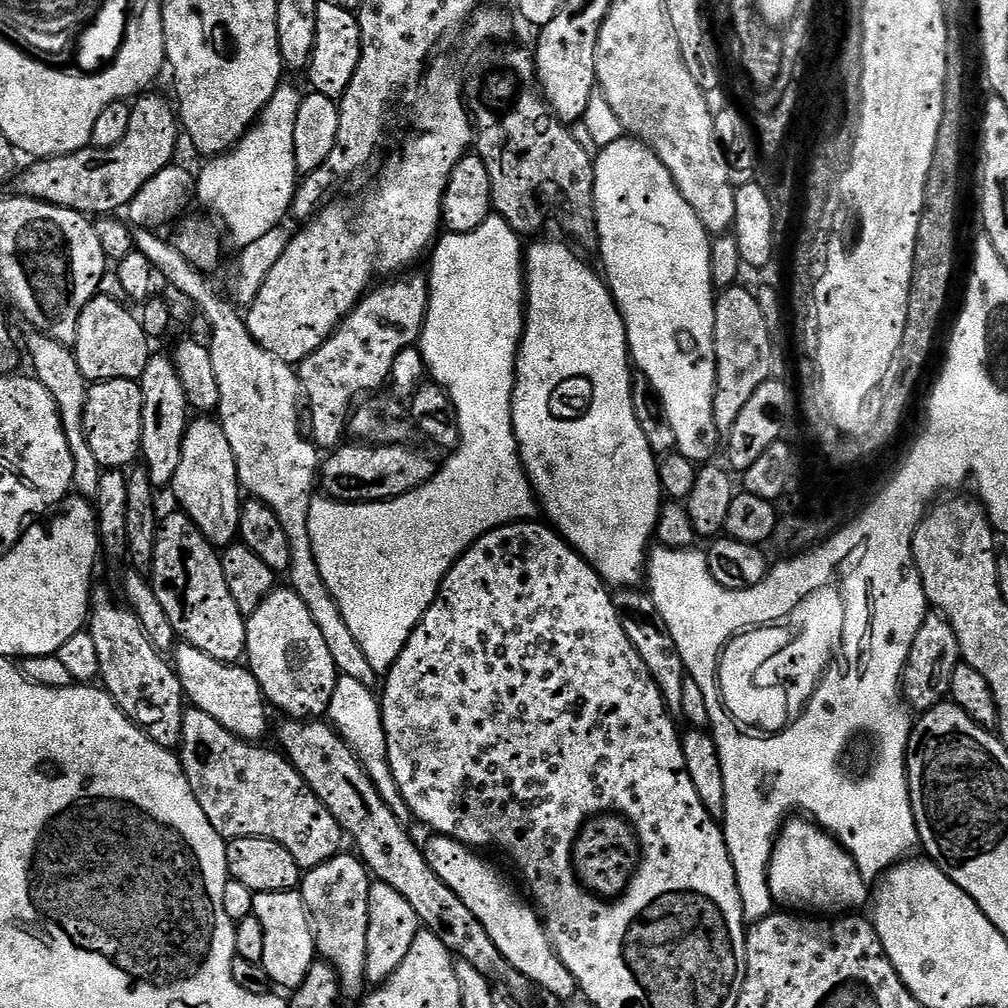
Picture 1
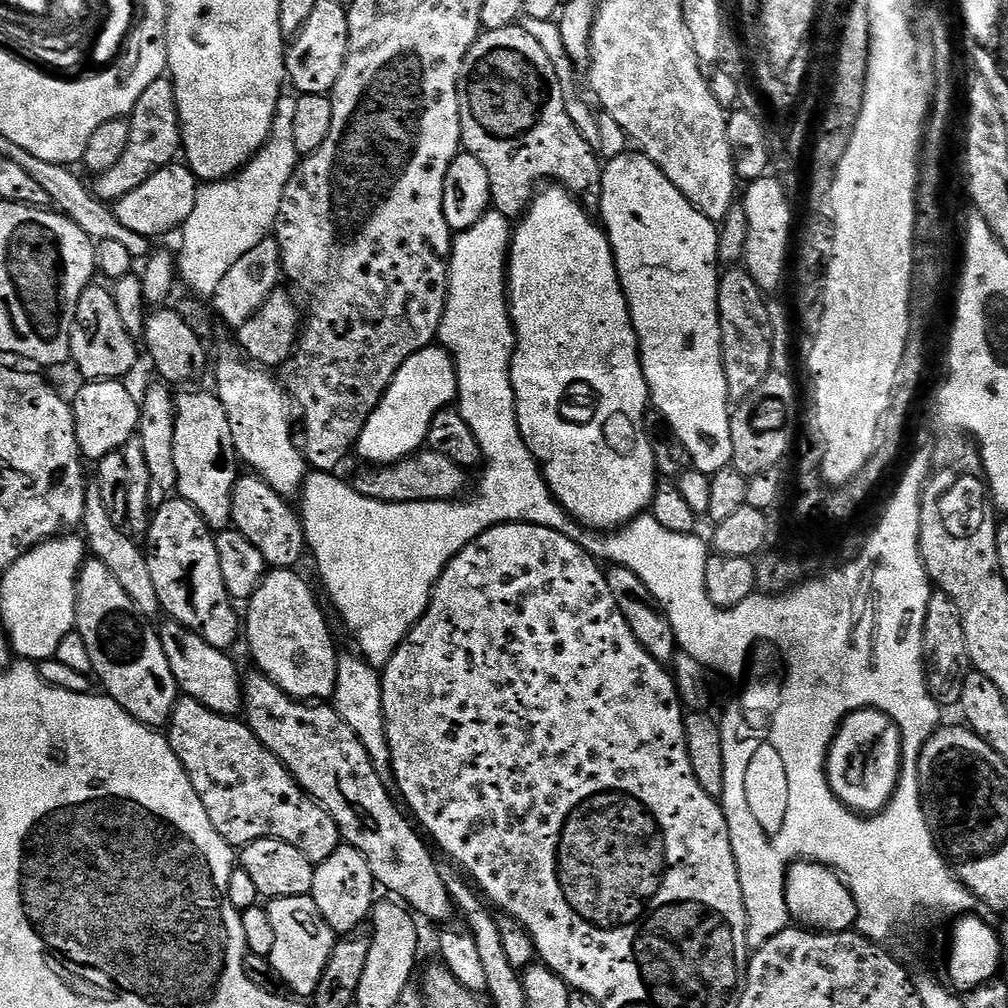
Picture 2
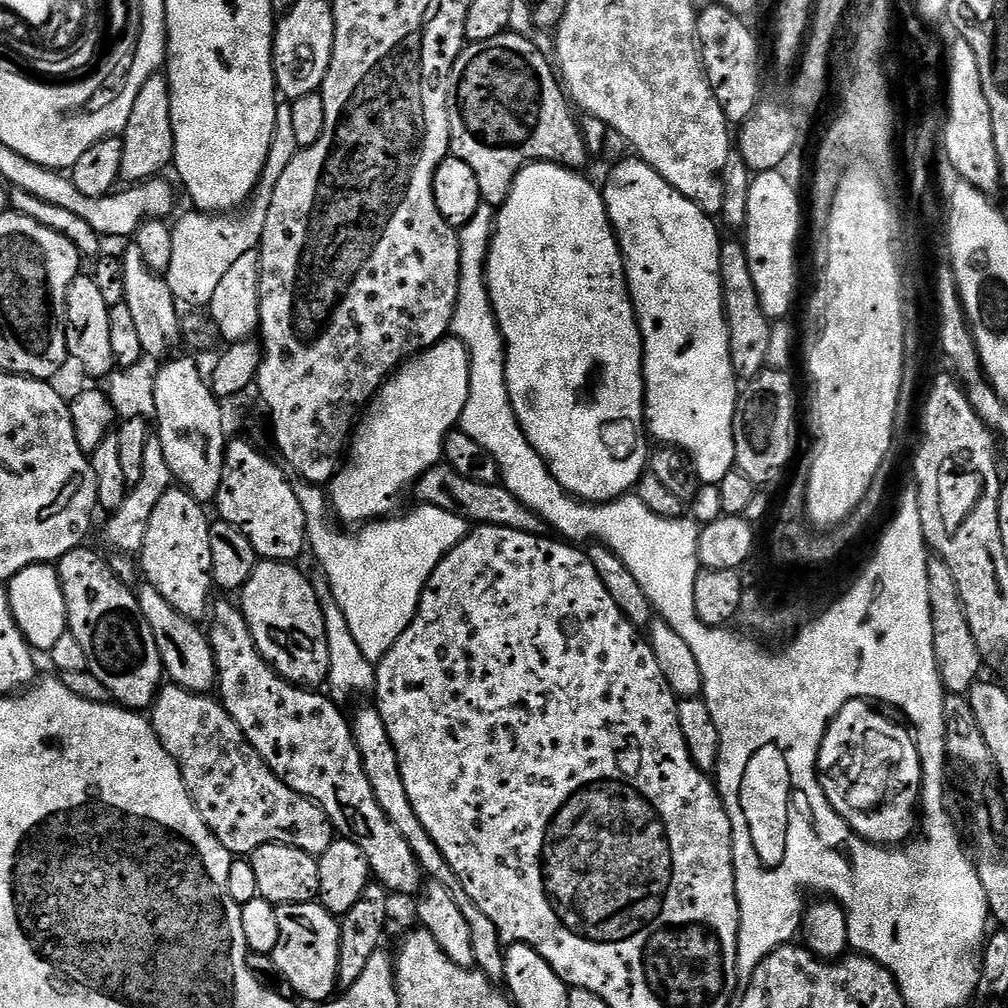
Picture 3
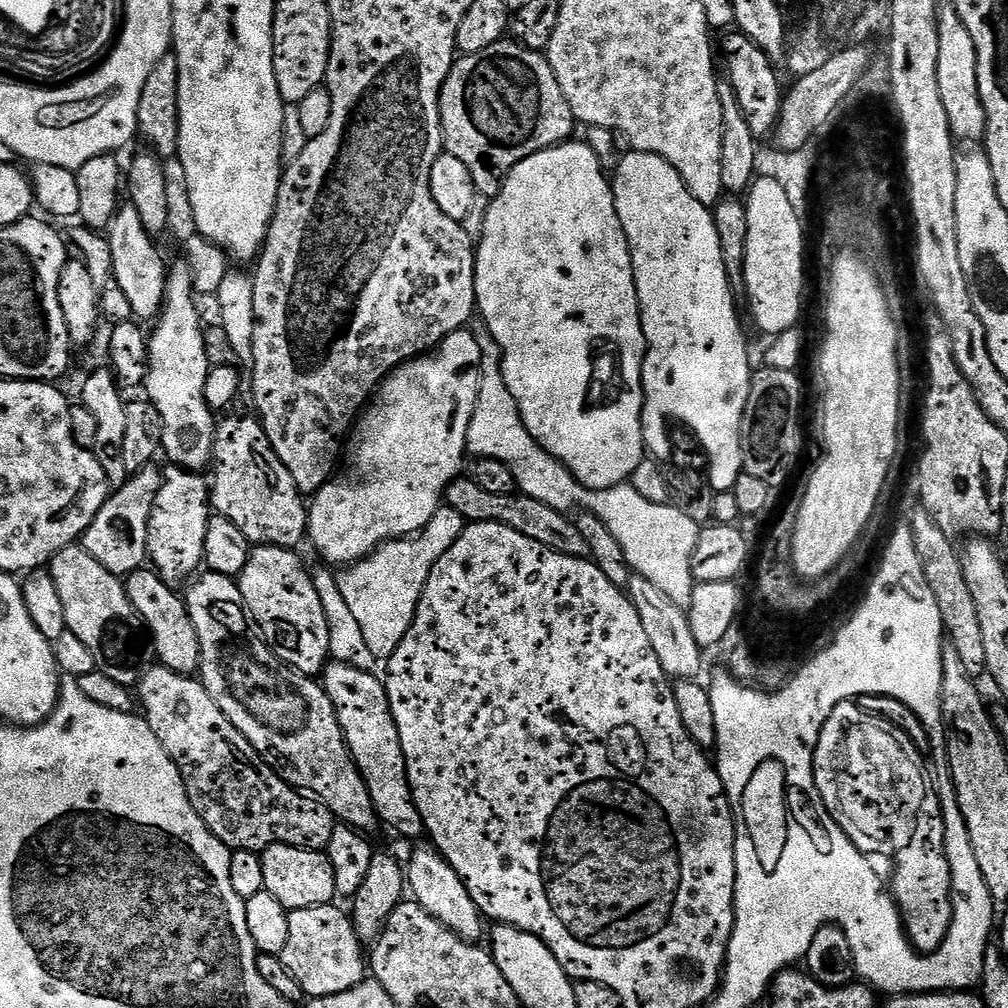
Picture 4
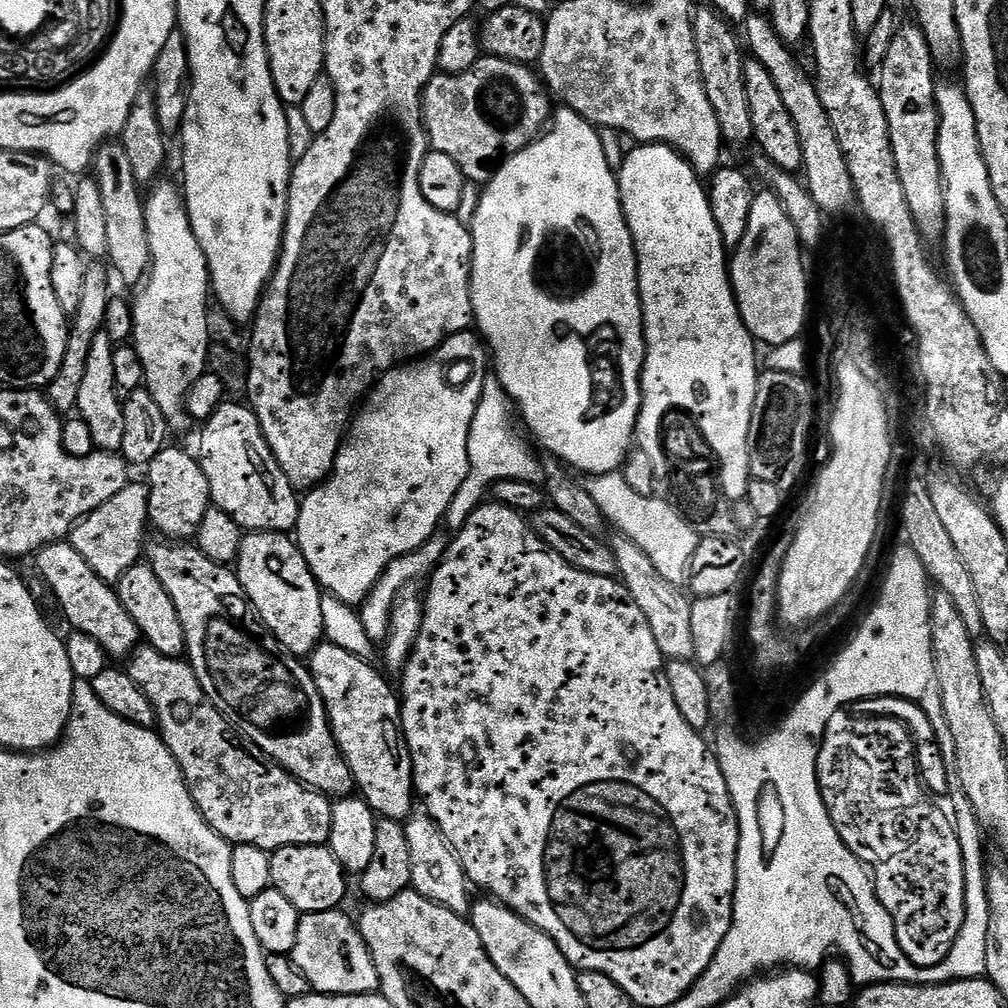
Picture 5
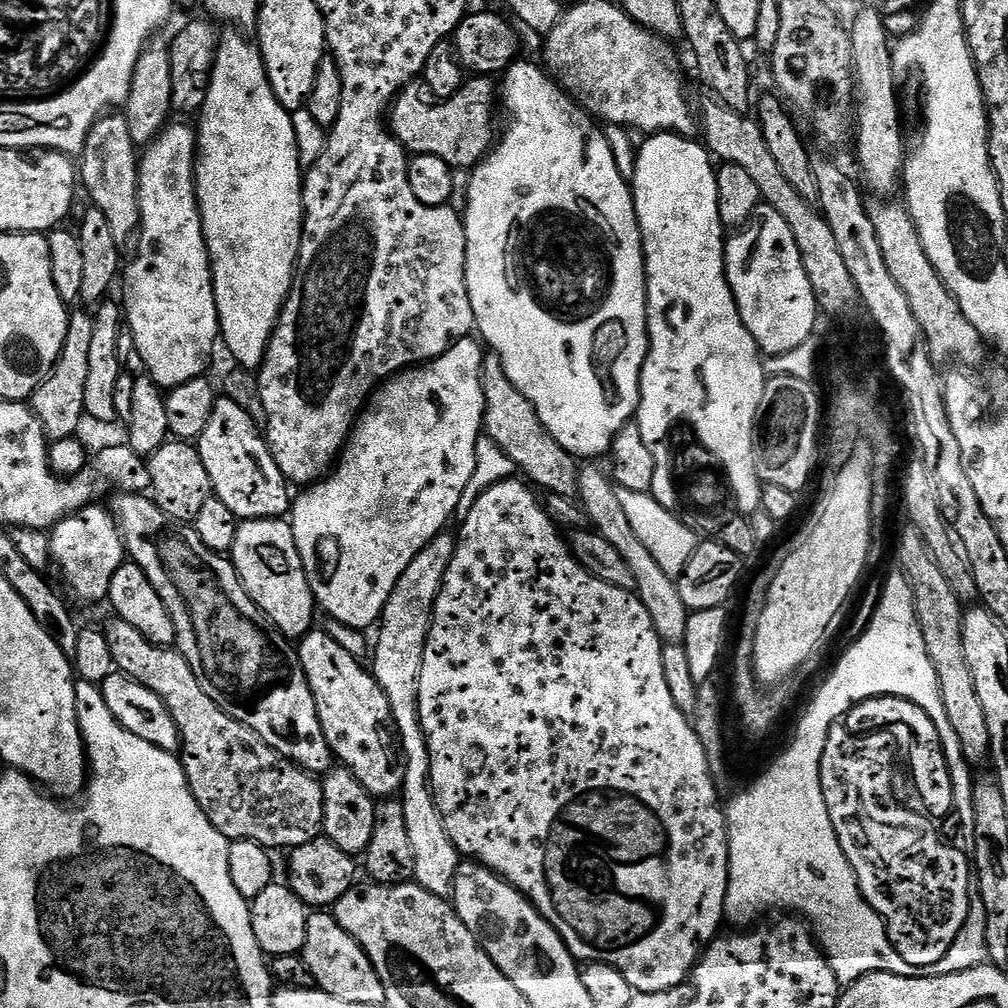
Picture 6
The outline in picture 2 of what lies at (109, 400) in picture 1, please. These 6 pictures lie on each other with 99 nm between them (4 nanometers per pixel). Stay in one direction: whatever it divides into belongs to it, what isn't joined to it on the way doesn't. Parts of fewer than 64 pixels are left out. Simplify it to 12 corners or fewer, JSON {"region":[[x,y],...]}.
{"region":[[120,380],[81,383],[70,400],[85,461],[123,450],[140,400]]}

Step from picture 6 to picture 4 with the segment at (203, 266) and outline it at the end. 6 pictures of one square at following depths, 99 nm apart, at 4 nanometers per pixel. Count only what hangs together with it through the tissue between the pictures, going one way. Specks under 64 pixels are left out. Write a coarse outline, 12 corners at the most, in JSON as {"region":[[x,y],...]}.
{"region":[[191,268],[168,269],[147,399],[163,455],[211,465],[218,427]]}

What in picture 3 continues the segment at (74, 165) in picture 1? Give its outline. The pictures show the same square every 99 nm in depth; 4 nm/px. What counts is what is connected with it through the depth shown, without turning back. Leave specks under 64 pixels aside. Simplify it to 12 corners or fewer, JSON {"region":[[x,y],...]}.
{"region":[[168,77],[146,78],[128,119],[123,179],[174,160]]}

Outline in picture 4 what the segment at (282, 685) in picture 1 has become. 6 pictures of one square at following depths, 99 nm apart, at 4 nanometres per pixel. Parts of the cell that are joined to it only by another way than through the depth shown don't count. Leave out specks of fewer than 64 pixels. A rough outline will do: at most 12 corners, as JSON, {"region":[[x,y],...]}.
{"region":[[256,546],[238,578],[283,664],[313,678],[330,630],[291,548]]}

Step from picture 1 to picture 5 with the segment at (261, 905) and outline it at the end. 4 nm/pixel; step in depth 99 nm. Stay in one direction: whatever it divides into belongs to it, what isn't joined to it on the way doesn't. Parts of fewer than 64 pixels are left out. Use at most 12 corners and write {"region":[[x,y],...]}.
{"region":[[305,912],[292,961],[312,992],[366,996],[380,986],[357,921]]}

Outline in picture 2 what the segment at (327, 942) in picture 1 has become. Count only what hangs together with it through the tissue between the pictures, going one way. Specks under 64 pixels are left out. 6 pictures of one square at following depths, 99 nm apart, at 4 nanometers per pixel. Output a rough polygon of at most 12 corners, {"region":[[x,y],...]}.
{"region":[[341,843],[316,865],[311,898],[337,934],[372,915],[378,885]]}

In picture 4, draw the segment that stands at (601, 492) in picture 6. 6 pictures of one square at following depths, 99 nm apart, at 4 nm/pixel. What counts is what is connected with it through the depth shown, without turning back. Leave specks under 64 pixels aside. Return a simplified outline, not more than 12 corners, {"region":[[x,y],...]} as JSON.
{"region":[[628,577],[626,595],[665,674],[697,679],[705,653],[687,611],[654,582]]}

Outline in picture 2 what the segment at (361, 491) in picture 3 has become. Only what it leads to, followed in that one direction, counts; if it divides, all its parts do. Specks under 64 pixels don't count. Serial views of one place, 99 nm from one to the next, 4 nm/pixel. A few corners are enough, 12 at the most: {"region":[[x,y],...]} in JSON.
{"region":[[418,350],[356,439],[372,466],[425,447],[457,399],[456,362]]}

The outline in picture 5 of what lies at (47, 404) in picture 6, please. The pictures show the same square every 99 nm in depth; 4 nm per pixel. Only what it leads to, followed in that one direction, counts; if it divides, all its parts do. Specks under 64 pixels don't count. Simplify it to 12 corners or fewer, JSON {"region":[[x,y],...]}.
{"region":[[88,264],[62,366],[46,389],[61,414],[76,412],[86,358],[104,331],[109,269]]}

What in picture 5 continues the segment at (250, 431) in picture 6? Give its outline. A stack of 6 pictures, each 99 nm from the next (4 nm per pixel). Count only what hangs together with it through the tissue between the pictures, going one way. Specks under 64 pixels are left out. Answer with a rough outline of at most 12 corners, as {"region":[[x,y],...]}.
{"region":[[251,407],[203,421],[212,504],[249,533],[291,533],[301,497]]}

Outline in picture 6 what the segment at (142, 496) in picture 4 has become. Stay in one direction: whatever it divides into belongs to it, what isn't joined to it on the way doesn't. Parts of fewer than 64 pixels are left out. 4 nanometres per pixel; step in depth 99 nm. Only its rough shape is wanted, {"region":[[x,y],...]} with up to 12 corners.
{"region":[[107,507],[80,508],[50,532],[50,560],[88,604],[107,601],[126,562]]}

